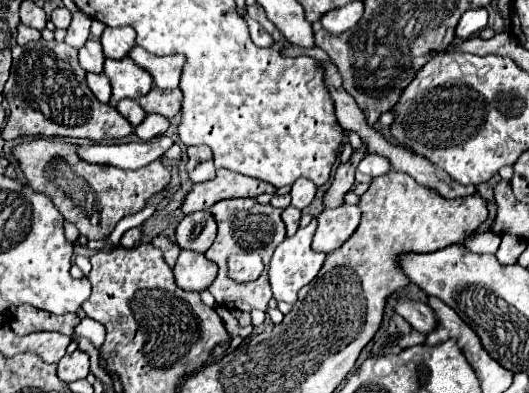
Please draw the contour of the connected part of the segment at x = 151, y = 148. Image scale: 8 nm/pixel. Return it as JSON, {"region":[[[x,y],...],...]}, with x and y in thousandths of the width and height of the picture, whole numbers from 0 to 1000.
{"region":[[[318,344],[299,349],[284,364],[155,364],[144,389],[163,415],[200,415],[227,430],[265,430],[284,410],[302,405],[325,364],[329,359]]]}

